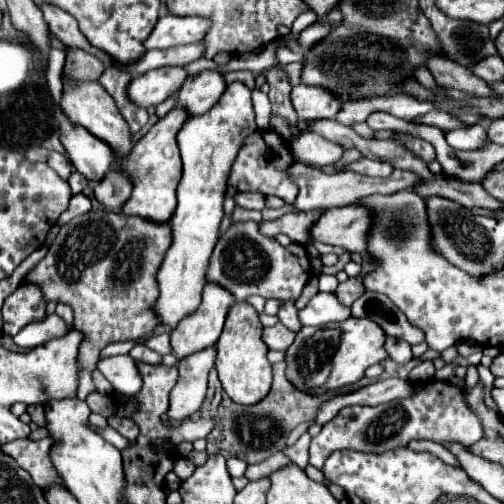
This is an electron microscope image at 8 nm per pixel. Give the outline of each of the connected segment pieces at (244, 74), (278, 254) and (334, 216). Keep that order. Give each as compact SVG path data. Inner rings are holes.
M232 71L232 73L226 73L224 79L226 79L226 83L240 81L240 83L244 83L244 85L250 87L250 89L256 87L256 85L254 85L254 75L252 75L250 71Z
M234 223L226 231L226 235L214 247L208 267L208 281L220 283L222 287L230 289L236 301L244 301L250 295L260 295L264 299L282 299L286 305L280 309L278 319L292 331L298 333L302 323L298 321L298 309L294 307L294 299L300 297L304 285L312 275L310 257L302 245L288 245L282 247L276 239L260 237L258 223Z
M364 205L328 209L312 229L312 241L338 245L350 253L364 253L372 229L372 211Z

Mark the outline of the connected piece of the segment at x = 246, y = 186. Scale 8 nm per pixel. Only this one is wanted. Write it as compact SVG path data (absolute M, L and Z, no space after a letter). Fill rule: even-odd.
M257 130L250 137L246 137L242 149L238 151L232 171L228 175L228 185L234 187L236 191L252 191L252 193L260 193L264 197L276 195L276 197L284 199L288 205L292 205L296 199L298 187L296 187L294 179L290 177L288 169L296 163L298 163L296 155L292 153L290 147L284 145L284 139L276 131Z

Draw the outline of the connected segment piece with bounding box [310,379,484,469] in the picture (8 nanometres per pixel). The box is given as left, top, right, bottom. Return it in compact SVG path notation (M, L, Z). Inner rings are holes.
M422 381L412 383L414 393L406 399L394 399L374 407L346 407L338 417L328 421L322 431L312 437L310 465L322 469L328 455L336 449L354 449L364 453L382 453L386 449L408 445L412 439L430 439L436 443L458 441L462 445L474 445L484 437L480 417L470 409L464 389L450 381Z

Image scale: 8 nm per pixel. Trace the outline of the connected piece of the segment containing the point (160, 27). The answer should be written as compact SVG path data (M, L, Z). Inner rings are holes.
M166 13L158 19L152 35L146 39L146 49L170 49L176 45L194 43L206 37L210 29L208 17L178 17Z

